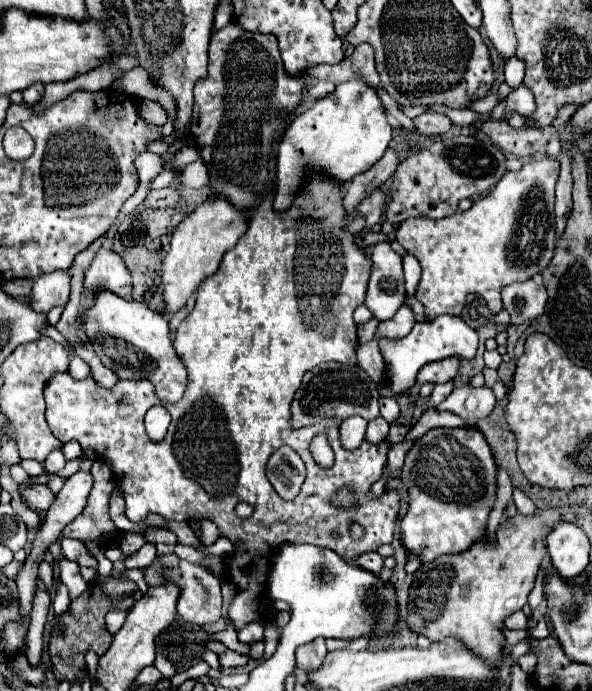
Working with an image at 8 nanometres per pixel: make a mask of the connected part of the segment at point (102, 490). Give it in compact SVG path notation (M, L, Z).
M99 458L93 460L91 474L95 478L93 490L89 494L85 510L63 530L63 536L75 538L81 542L95 542L101 548L107 548L115 534L119 532L109 516L109 498L113 494L115 478L111 470Z

